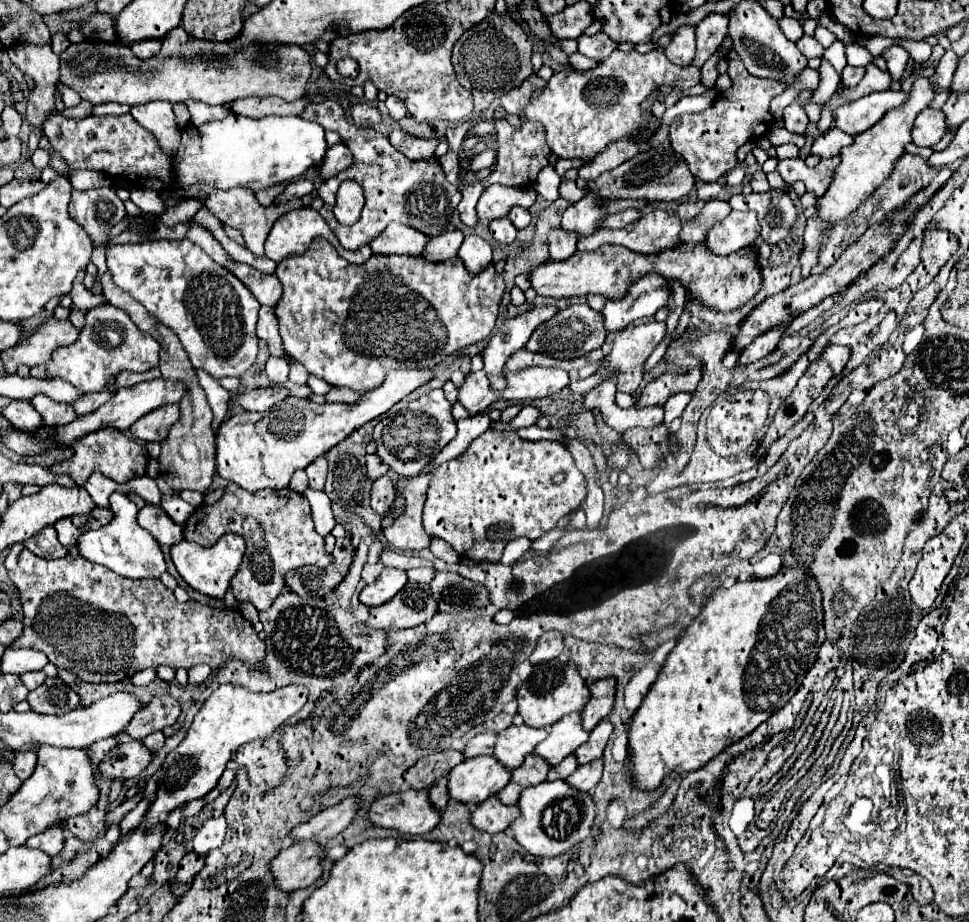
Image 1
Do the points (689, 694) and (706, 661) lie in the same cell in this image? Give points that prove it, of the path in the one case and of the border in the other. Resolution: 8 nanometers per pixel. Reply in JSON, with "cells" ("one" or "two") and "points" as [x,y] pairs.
{"cells":"one","points":[[697,680]]}

